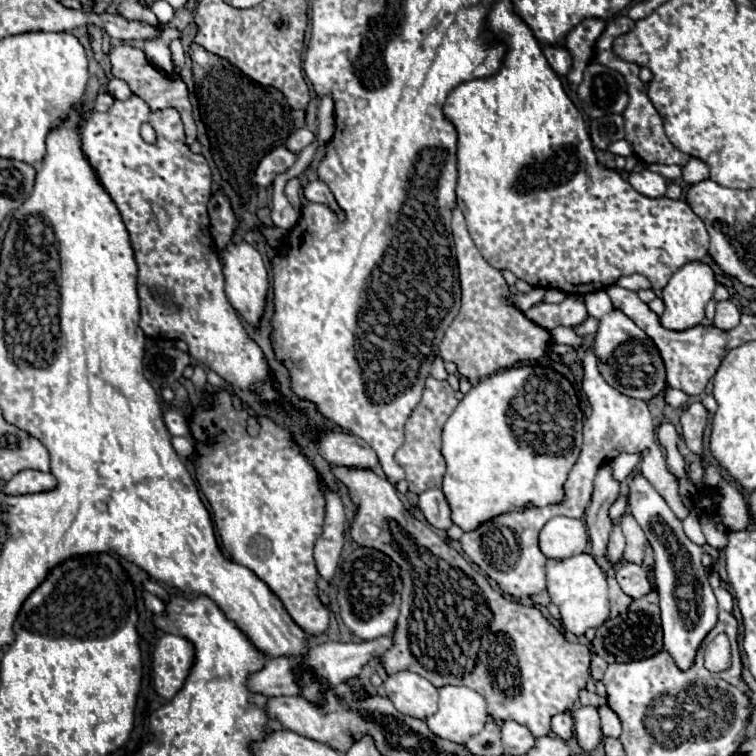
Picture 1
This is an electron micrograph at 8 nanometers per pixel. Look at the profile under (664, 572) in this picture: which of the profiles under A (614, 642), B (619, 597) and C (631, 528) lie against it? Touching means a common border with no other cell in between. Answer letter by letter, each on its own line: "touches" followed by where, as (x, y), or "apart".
A: touches (659, 610)
B: apart
C: touches (638, 525)

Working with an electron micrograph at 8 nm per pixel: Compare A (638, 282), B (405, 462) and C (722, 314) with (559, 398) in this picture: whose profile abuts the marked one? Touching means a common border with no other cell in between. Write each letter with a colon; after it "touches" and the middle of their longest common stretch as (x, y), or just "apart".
A: apart
B: touches (441, 444)
C: apart

